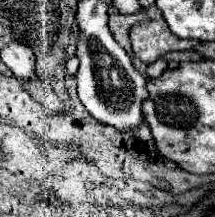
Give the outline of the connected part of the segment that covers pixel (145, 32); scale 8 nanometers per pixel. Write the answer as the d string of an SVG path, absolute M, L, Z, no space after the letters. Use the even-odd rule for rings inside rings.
M142 21L130 27L130 41L134 57L144 63L152 63L158 57L170 51L184 51L198 45L194 39L178 39L168 27L166 21Z

